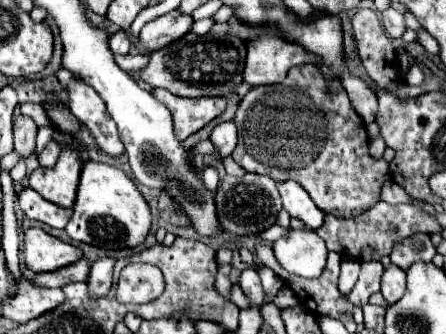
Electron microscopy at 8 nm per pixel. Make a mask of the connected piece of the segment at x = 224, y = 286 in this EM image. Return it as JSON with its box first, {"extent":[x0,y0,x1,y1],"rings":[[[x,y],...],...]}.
{"extent":[216,265,232,300],"rings":[[[220,265],[218,273],[216,273],[216,291],[226,300],[230,300],[230,291],[232,291],[232,283],[228,279],[230,269],[232,269],[232,265]]]}

